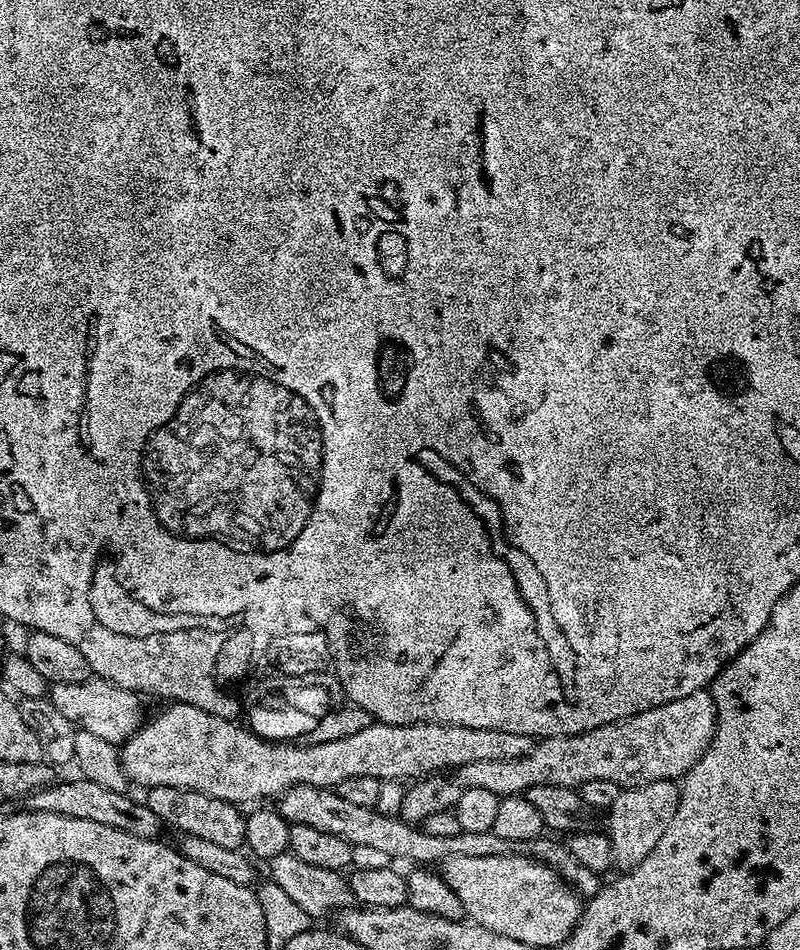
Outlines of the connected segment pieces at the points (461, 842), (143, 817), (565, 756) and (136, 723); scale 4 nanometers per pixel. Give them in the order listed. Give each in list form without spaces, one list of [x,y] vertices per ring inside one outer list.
[[[299,784],[283,792],[278,797],[278,810],[289,824],[314,826],[314,830],[326,830],[326,834],[334,834],[334,838],[342,838],[352,846],[371,846],[390,854],[393,862],[409,860],[409,865],[412,866],[436,866],[450,856],[490,858],[491,856],[525,855],[556,871],[581,898],[598,894],[602,887],[601,873],[586,870],[586,866],[582,866],[578,858],[574,858],[574,854],[570,854],[561,841],[559,844],[556,840],[548,840],[547,835],[526,842],[509,842],[506,838],[498,838],[498,834],[492,831],[482,834],[460,831],[454,838],[442,838],[435,834],[426,834],[423,827],[408,824],[399,816],[378,814],[376,807],[354,805],[331,788],[319,788],[309,784]]]
[[[83,778],[53,782],[30,793],[22,800],[23,807],[30,812],[49,812],[62,814],[70,818],[86,818],[86,822],[102,822],[102,826],[114,826],[114,830],[122,830],[126,834],[134,834],[134,838],[157,839],[162,825],[158,814],[150,810],[147,803],[131,800],[131,795],[114,790],[106,790],[106,786],[97,786]]]
[[[701,690],[694,694],[686,694],[686,698],[674,698],[674,702],[654,706],[624,720],[615,720],[606,726],[598,726],[594,730],[586,730],[573,736],[549,736],[541,739],[530,750],[530,754],[522,754],[522,758],[463,764],[461,768],[455,769],[454,779],[461,789],[490,790],[490,794],[498,797],[527,794],[534,786],[562,786],[578,790],[586,782],[595,782],[598,778],[614,782],[622,790],[641,788],[650,782],[679,781],[700,761],[702,754],[706,754],[715,733],[714,698],[711,691]]]
[[[93,678],[86,682],[74,682],[73,684],[54,684],[50,688],[50,699],[70,722],[76,725],[81,732],[95,734],[97,738],[103,738],[117,746],[122,746],[145,723],[145,701],[137,693],[118,687],[108,680]]]

